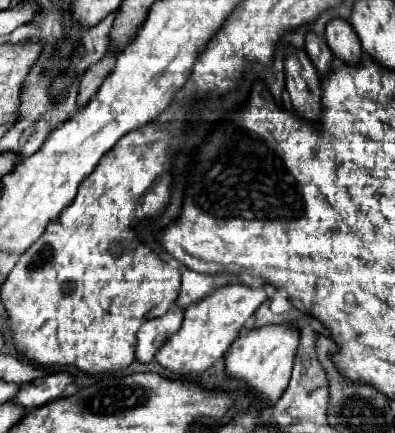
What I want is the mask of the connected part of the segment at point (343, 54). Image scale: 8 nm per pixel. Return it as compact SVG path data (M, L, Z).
M333 19L325 31L327 45L337 59L347 65L357 65L363 59L363 49L353 27L343 19Z

